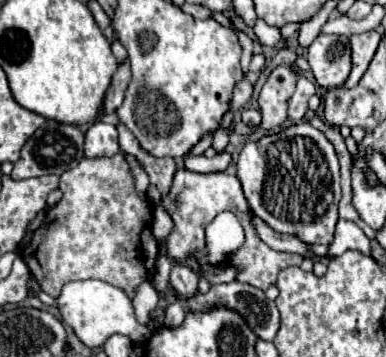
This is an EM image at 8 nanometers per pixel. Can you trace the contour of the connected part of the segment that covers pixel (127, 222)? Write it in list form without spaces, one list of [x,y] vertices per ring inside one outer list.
[[[122,154],[112,158],[82,158],[76,168],[60,176],[60,190],[64,192],[62,200],[46,212],[42,226],[32,234],[30,244],[22,252],[30,272],[42,290],[52,298],[58,298],[58,292],[64,284],[88,278],[98,278],[112,286],[118,286],[132,298],[136,286],[142,280],[154,276],[158,246],[152,234],[152,204],[140,200],[136,194],[134,178],[130,174],[126,158]]]

